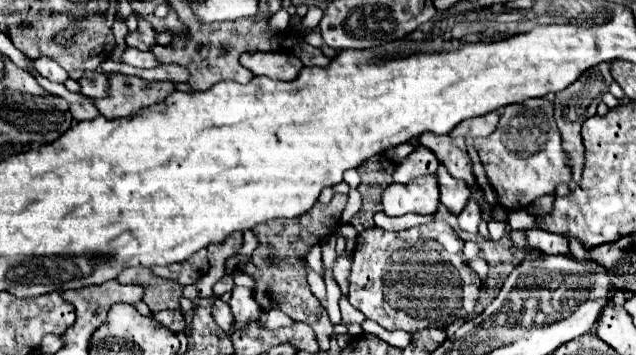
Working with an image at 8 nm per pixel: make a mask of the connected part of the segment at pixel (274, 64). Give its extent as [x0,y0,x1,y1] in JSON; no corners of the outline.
[241,52,303,82]

